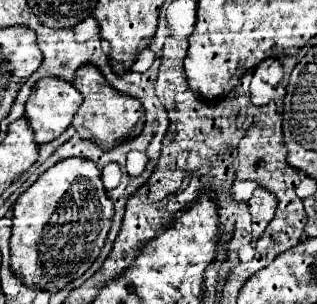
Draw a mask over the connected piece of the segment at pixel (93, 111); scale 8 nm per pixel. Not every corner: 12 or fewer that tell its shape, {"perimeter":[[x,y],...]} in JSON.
{"perimeter":[[96,66],[72,84],[84,102],[80,138],[110,150],[142,132],[142,104],[110,88]]}

